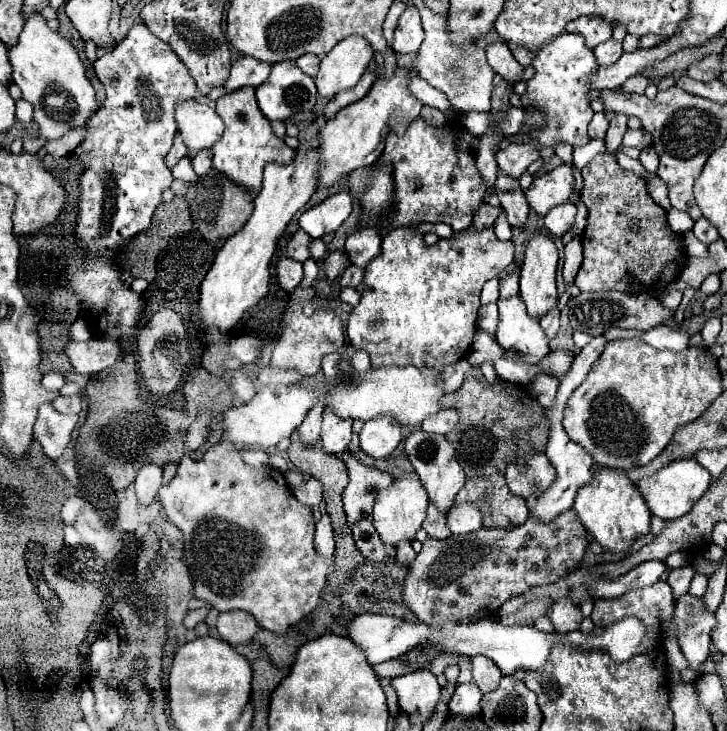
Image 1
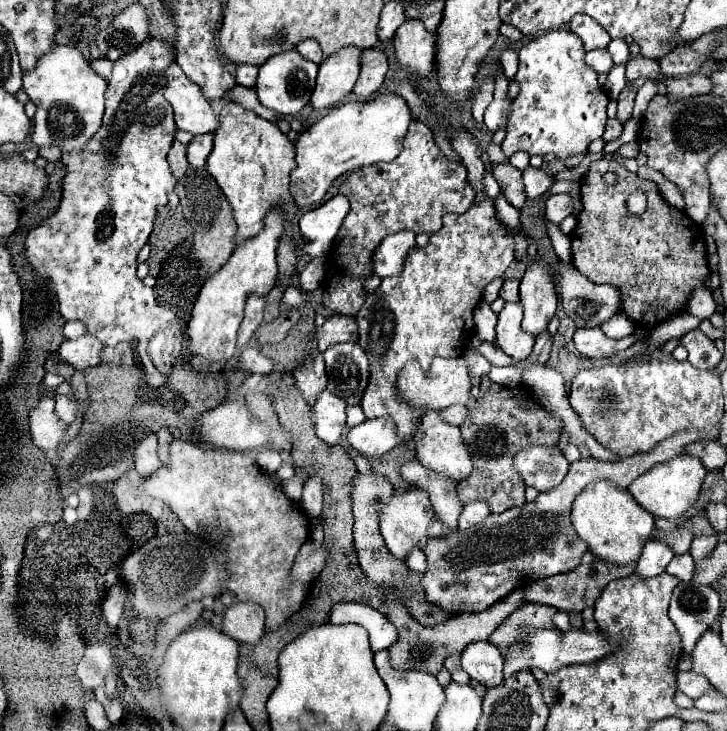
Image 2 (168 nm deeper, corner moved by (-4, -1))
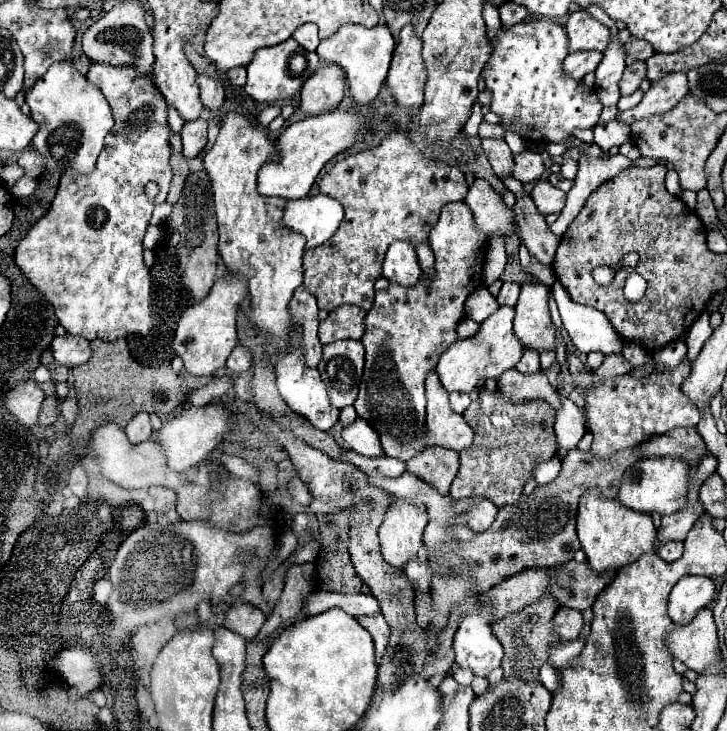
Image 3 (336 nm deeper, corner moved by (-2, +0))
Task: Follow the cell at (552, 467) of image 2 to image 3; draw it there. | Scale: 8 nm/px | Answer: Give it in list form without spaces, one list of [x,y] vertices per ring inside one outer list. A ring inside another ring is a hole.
[[[552,456],[550,460],[542,460],[542,462],[536,464],[536,468],[532,472],[532,478],[538,484],[550,484],[558,478],[558,474],[560,474],[560,458]]]

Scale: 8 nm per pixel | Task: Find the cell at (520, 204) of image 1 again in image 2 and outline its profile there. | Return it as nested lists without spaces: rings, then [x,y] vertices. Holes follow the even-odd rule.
[[[506,161],[506,163],[492,163],[492,175],[500,183],[502,193],[508,199],[508,203],[512,203],[516,209],[522,209],[526,201],[522,173]]]

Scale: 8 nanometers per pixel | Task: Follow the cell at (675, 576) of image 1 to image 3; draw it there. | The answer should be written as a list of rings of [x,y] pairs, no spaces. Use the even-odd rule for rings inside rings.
[[[670,542],[670,544],[664,544],[660,550],[658,550],[658,556],[664,560],[664,562],[676,562],[682,558],[682,552],[684,552],[684,546],[682,542]]]

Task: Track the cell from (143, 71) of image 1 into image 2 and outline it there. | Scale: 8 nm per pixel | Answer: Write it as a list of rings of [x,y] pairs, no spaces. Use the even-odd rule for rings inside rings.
[[[150,37],[136,51],[120,57],[118,61],[104,57],[90,63],[92,69],[108,83],[104,123],[82,153],[62,153],[66,175],[62,179],[58,211],[26,237],[26,257],[38,277],[54,283],[62,317],[66,321],[82,321],[86,325],[86,333],[98,337],[104,345],[140,341],[140,349],[148,349],[160,333],[164,333],[164,339],[168,341],[174,337],[174,317],[170,317],[164,307],[156,305],[154,291],[146,289],[136,275],[136,257],[152,233],[156,211],[160,205],[168,203],[168,193],[174,191],[176,185],[166,161],[176,125],[172,105],[168,105],[162,95],[166,85],[164,71],[174,57],[176,55],[168,43]]]

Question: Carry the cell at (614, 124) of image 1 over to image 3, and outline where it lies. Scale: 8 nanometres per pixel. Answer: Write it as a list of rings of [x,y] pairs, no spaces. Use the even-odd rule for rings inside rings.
[[[638,62],[638,64],[630,64],[624,70],[624,76],[620,80],[620,96],[630,96],[640,88],[642,78],[646,76],[646,64]]]

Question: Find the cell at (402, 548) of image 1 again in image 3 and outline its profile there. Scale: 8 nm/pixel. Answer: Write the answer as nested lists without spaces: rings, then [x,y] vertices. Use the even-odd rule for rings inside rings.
[[[416,556],[410,558],[406,562],[404,572],[406,572],[406,576],[408,576],[408,580],[412,582],[414,588],[418,588],[422,592],[428,592],[430,590],[430,576],[432,576],[432,572],[430,572],[426,560],[418,560]]]

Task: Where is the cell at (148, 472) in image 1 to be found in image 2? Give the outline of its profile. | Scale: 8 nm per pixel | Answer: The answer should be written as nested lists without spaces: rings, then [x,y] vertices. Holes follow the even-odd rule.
[[[148,433],[146,437],[142,437],[142,441],[138,443],[136,453],[134,453],[134,463],[136,463],[136,471],[144,477],[152,475],[160,467],[156,433]]]

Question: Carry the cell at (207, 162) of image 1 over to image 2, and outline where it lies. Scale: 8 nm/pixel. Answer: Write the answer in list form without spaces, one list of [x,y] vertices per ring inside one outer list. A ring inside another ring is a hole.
[[[200,135],[200,137],[194,137],[190,143],[188,143],[188,149],[186,149],[186,159],[192,167],[200,169],[206,165],[206,157],[210,155],[212,151],[212,135]]]

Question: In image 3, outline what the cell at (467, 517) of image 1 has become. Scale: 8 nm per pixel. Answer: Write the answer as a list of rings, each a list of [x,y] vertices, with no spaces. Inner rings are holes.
[[[480,498],[476,500],[468,512],[466,512],[466,520],[464,524],[472,530],[472,532],[484,532],[486,528],[490,528],[490,524],[494,522],[498,508],[488,500],[488,498]]]

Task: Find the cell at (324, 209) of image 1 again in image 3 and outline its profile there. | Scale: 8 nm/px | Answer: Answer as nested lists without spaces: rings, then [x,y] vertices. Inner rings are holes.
[[[318,194],[306,200],[290,200],[284,212],[284,226],[306,236],[306,250],[312,250],[334,236],[344,218],[338,200]]]

